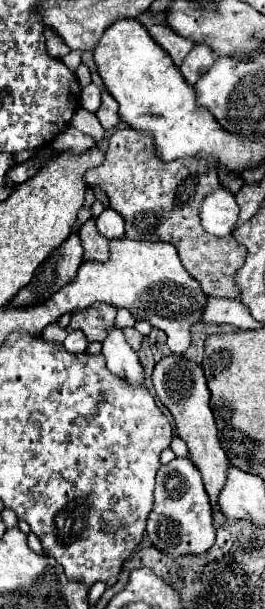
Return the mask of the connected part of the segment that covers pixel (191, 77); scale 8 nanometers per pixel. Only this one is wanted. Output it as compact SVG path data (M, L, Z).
M195 44L193 50L185 56L183 64L179 66L187 84L195 84L201 74L205 74L215 60L215 54L207 44Z

